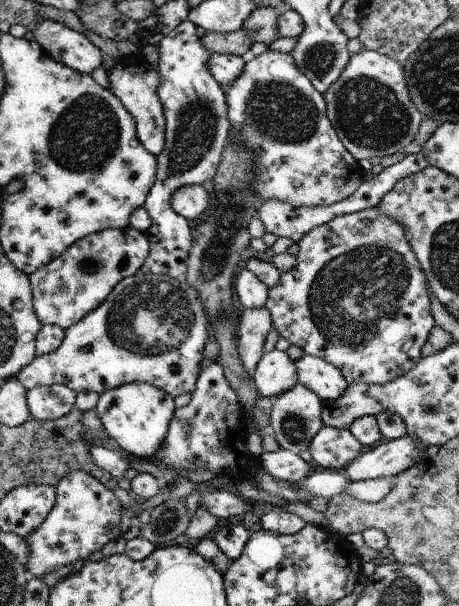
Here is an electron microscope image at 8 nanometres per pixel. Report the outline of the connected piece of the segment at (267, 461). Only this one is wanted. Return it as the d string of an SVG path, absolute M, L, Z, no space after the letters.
M281 448L277 452L260 454L259 462L260 469L271 474L275 480L296 484L314 469L313 463L305 462L298 454Z

